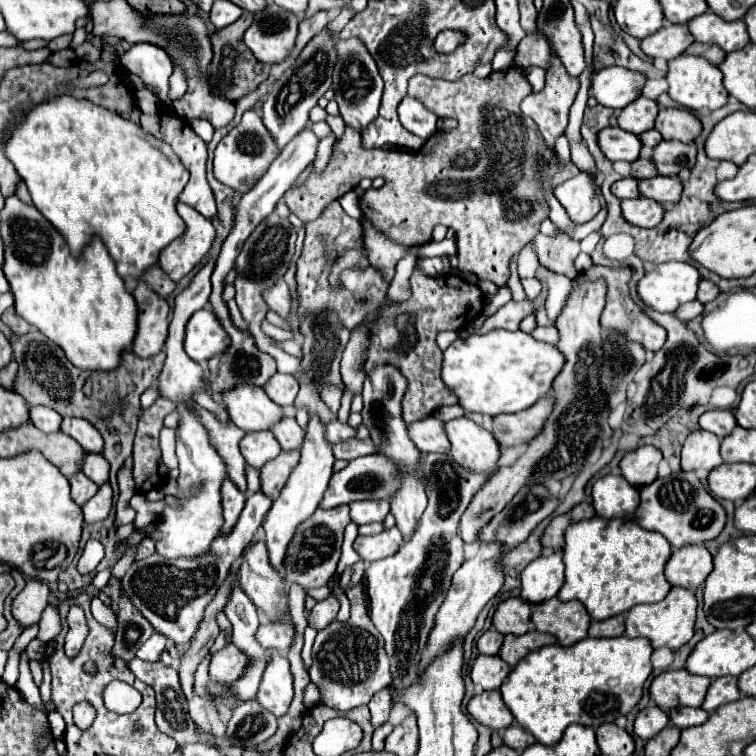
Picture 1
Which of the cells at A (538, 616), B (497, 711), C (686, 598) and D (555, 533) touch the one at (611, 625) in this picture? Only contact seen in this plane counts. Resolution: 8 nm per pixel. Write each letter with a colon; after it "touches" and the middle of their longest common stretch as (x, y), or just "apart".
A: touches (588, 627)
B: apart
C: touches (624, 625)
D: apart

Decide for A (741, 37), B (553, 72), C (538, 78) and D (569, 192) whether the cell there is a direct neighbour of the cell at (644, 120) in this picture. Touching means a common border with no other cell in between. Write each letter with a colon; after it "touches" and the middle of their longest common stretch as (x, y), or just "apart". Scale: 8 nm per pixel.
A: apart
B: apart
C: apart
D: apart

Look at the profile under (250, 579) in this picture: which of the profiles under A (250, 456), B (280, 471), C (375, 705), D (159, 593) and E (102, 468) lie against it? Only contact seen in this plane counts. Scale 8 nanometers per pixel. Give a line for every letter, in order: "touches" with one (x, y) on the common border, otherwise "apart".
A: apart
B: apart
C: apart
D: touches (244, 549)
E: apart

